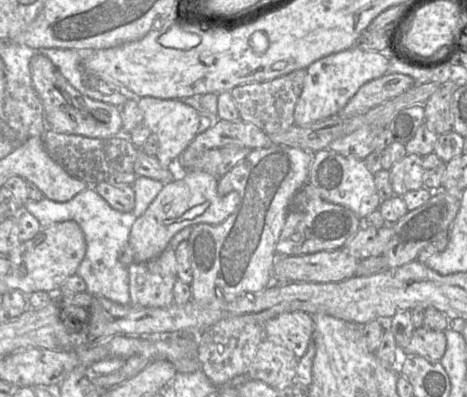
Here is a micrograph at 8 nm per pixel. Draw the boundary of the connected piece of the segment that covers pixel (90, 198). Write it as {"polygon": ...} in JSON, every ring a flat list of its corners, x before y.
{"polygon":[[137,176,131,186,135,193,135,206,132,211,126,213,113,209,92,186,88,186,67,202,55,202,44,196,37,202,28,199,23,207,23,210,32,214,39,221,42,229,69,220,79,224,85,237,86,253,76,275,85,281,87,293,104,297,120,305,129,304,130,298,128,268,118,260,118,252,128,242,133,223,144,214,162,190,164,183]]}

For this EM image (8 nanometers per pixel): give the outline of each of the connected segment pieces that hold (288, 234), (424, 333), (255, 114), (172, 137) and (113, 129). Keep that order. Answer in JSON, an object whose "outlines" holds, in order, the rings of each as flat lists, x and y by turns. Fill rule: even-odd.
{"outlines":[[[307,182,291,202,285,225,276,244,277,258,341,249,347,240,353,238,363,226,364,221,352,210,325,201]],[[420,327,414,330,409,344,403,349,407,356,422,356,430,362,438,362,446,350,447,340,442,331]],[[298,69,273,80,243,84,230,92,239,111,240,118,253,123,267,134,283,132,294,125,294,109,302,92,306,69]],[[141,97,138,105,144,114,143,122,148,126,151,133,158,138,159,148,156,158,163,167,168,168,171,162,179,157,198,134,200,114,179,99]],[[43,55,30,60,32,87,41,100,47,130,58,133,81,135,89,138,109,138,122,130,120,107,93,100,77,91]]]}

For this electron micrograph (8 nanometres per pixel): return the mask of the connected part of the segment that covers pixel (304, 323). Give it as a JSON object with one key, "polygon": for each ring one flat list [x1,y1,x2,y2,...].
{"polygon":[[303,311,282,313,263,324,264,338,291,350,300,359,314,331,313,316]]}

